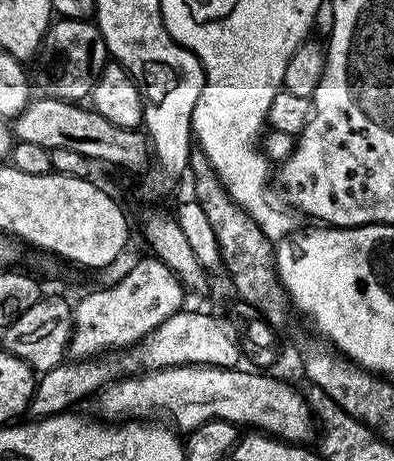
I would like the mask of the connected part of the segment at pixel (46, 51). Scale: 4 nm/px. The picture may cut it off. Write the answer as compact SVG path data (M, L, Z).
M62 18L56 19L43 36L37 53L42 71L35 77L44 84L44 95L52 99L79 102L88 99L97 78L109 63L110 52L98 25L94 21Z

